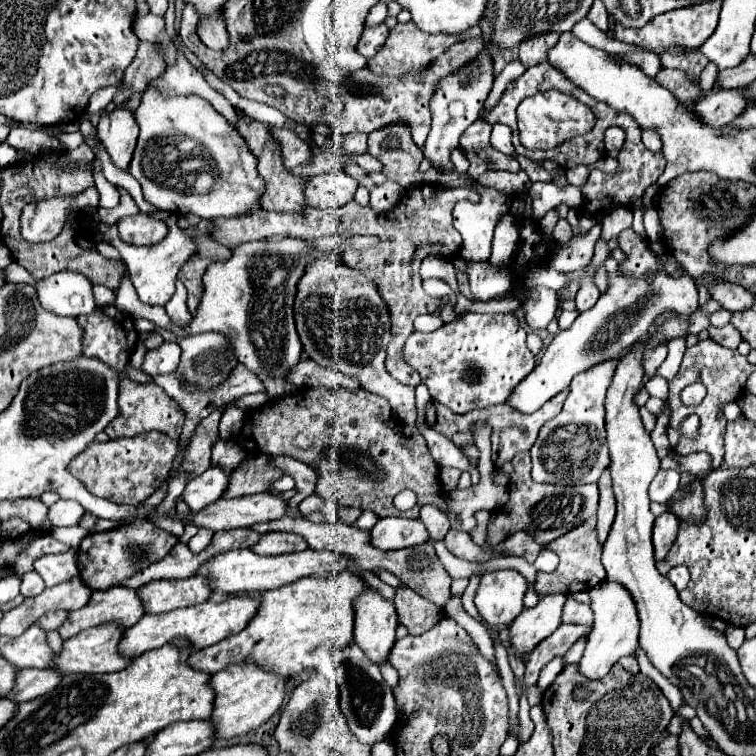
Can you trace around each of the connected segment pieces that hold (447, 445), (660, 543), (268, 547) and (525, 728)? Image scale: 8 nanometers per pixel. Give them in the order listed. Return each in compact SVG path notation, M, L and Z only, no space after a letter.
M423 423L423 425L419 427L419 433L425 437L427 447L429 447L433 459L435 459L441 467L451 465L451 467L467 469L467 465L469 465L469 463L467 463L467 457L461 455L459 447L457 447L451 439L443 437L441 433L437 433L437 431L435 431L431 425L427 425L427 423Z
M663 513L655 519L653 525L653 549L655 549L655 561L661 561L667 551L671 549L675 535L679 529L679 519L673 517L673 513Z
M273 531L273 533L263 533L251 551L259 555L281 555L281 553L293 553L305 549L305 547L285 547L285 545L307 545L307 541L295 533Z
M522 694L519 699L519 743L524 743L529 740L534 730L534 723L530 718L530 705L528 703L527 697Z

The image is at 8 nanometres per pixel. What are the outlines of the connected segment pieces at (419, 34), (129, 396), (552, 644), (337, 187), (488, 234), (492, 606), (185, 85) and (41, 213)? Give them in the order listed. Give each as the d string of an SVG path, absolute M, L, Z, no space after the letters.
M413 21L399 23L397 27L393 27L389 31L385 45L371 59L367 59L367 65L369 65L369 69L373 69L373 73L385 73L385 75L399 75L399 73L409 73L409 69L423 69L425 65L429 65L429 61L433 61L433 57L437 57L445 49L449 49L449 45L465 39L467 33L471 33L471 31L453 33L453 35L447 35L447 33L433 35L433 33L425 33L425 31L417 29L413 25Z
M123 375L121 383L119 383L119 401L117 403L119 403L117 419L113 419L105 427L105 433L109 435L109 439L135 437L135 435L143 435L149 431L161 431L173 439L177 439L181 435L181 425L183 425L185 417L183 417L177 401L173 401L159 385L135 383L127 375Z
M559 625L553 635L549 635L537 649L529 655L529 661L525 663L525 681L529 685L537 683L539 671L557 655L567 653L575 641L579 641L583 635L587 635L589 625Z
M345 171L315 175L305 185L305 203L317 209L343 207L353 199L355 191L357 191L357 181Z
M437 169L439 177L437 177L437 183L443 185L443 187L465 187L465 189L471 189L471 191L477 191L481 195L481 201L479 203L471 203L471 201L461 201L455 205L453 209L453 227L461 233L463 237L463 247L461 247L461 257L467 259L467 261L487 261L489 259L489 239L493 239L493 229L497 225L497 221L509 211L511 207L511 195L507 193L501 193L489 185L481 185L479 181L471 179L469 175L455 175L451 171L441 171Z
M513 569L485 573L475 595L475 607L483 623L497 635L523 611L527 579Z
M183 53L177 59L177 65L167 67L167 71L149 85L161 89L167 95L185 95L185 93L197 93L203 99L209 101L214 109L225 117L227 122L235 127L238 116L231 103L220 93L211 88L205 81L205 77L193 69L193 65L183 57Z
M89 187L81 193L65 195L65 197L51 197L41 199L35 203L25 205L20 217L21 236L29 243L43 243L55 239L69 215L81 211L83 207L97 207L99 193L95 187Z

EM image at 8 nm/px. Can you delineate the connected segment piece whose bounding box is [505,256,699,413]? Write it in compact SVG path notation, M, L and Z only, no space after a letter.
M609 256L605 261L605 269L609 269L609 291L599 297L593 309L581 313L569 329L557 333L553 343L543 353L541 363L517 385L517 389L511 391L509 399L505 401L511 409L519 413L533 413L553 395L567 389L577 373L601 361L617 359L625 347L633 345L637 337L647 333L647 329L653 325L653 317L657 317L661 309L691 315L699 307L699 291L691 277L665 277L659 265L657 275L653 275L649 281L637 281L637 277L625 277L617 265L619 263Z

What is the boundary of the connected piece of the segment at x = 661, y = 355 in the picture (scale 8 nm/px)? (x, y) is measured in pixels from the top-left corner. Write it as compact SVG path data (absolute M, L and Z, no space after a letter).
M659 345L659 347L653 347L653 349L647 349L645 355L643 355L643 369L649 377L655 375L657 367L665 361L667 357L667 347L665 345Z

